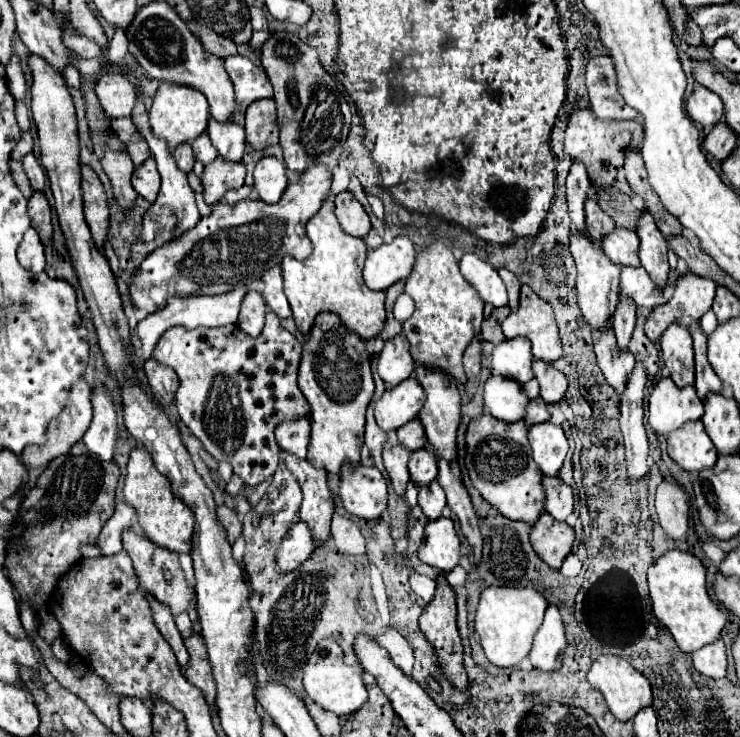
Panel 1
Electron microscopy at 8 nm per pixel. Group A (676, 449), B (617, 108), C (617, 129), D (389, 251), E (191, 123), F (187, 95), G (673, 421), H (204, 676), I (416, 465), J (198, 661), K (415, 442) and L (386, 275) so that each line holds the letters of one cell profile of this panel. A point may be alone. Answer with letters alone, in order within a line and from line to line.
A
B
C
D L
E F
G
H J
I
K

